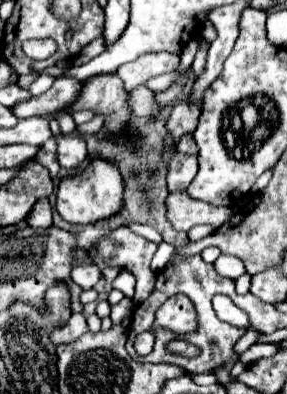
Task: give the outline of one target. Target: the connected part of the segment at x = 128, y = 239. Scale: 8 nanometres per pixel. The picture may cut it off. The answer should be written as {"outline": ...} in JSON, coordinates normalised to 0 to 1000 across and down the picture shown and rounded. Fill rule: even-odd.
{"outline":[[[422,574],[387,594],[359,599],[331,619],[338,645],[359,655],[373,675],[449,685],[477,711],[477,766],[491,772],[533,736],[540,695],[519,680],[519,665],[547,635],[547,619],[463,594],[449,579]],[[526,701],[526,726],[519,726]]]}

